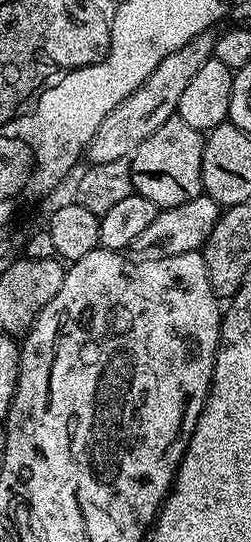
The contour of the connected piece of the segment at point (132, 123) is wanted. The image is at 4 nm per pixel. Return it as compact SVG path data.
M209 27L202 33L196 34L187 45L168 54L155 67L151 76L147 77L147 81L139 89L135 89L134 93L131 93L125 101L121 101L103 119L89 146L86 147L85 155L89 157L88 162L90 164L107 164L110 161L130 157L151 133L155 133L160 125L163 125L163 122L174 118L180 95L187 89L188 82L195 77L200 66L212 58L215 41L218 40L219 35L220 30L217 27Z

